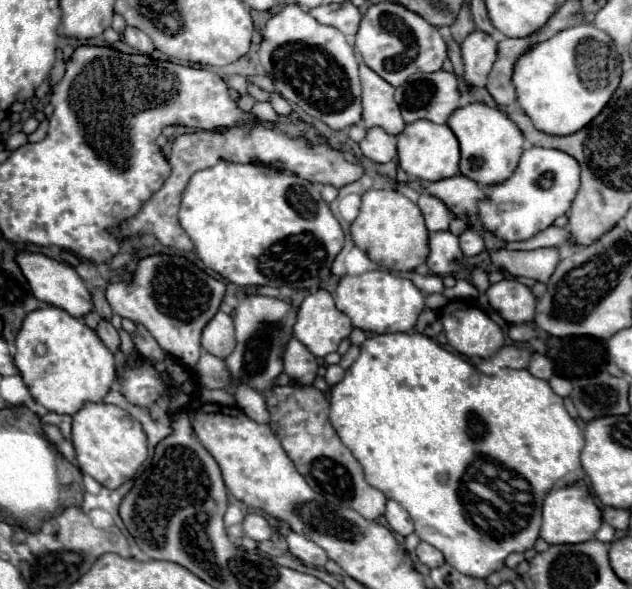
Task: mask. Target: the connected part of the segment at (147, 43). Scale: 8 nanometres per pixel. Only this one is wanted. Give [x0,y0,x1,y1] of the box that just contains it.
[122,26,154,54]

